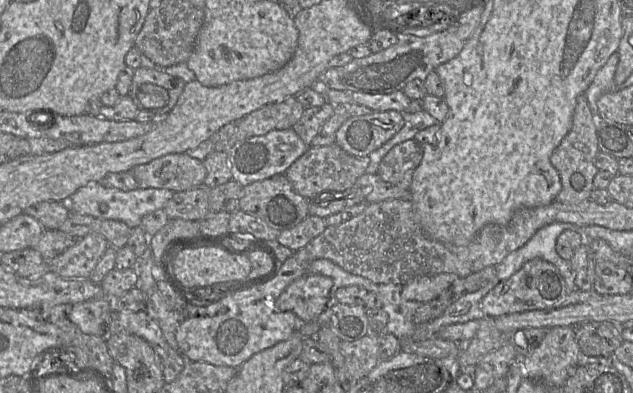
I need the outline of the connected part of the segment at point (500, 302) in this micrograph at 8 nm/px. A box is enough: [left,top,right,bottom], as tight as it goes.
[481,258,569,316]

